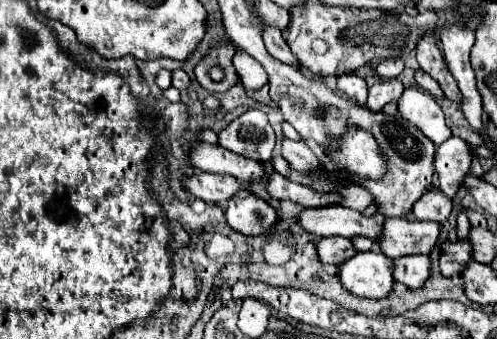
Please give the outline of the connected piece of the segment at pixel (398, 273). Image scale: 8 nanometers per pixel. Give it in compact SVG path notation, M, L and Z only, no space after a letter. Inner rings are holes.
M409 255L393 259L393 279L407 285L409 289L419 289L427 281L429 257L427 255Z

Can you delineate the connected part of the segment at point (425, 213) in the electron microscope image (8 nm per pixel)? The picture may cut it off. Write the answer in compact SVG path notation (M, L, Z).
M429 191L429 193L423 193L421 201L417 201L417 205L413 205L413 215L419 221L443 223L449 217L451 209L453 209L453 203L449 197L445 197L445 193Z

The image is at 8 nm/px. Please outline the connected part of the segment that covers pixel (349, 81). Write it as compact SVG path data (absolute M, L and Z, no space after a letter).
M347 73L337 77L337 89L341 93L345 93L347 97L355 99L357 103L365 103L367 101L367 83L361 75L355 73Z

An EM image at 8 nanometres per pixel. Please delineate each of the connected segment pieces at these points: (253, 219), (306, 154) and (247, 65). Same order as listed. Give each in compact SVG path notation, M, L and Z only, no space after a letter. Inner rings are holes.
M255 195L231 197L227 201L225 217L227 223L243 235L265 235L277 223L275 211Z
M287 137L281 139L281 155L299 173L307 173L309 169L315 169L319 163L313 151L303 141L291 141Z
M241 49L235 53L235 69L244 89L261 89L261 85L267 83L267 73L261 69L261 65Z

